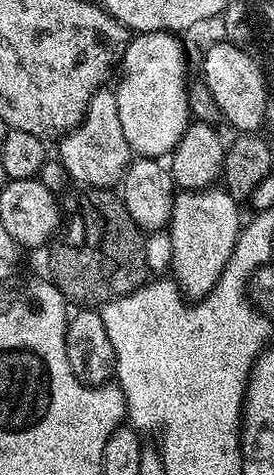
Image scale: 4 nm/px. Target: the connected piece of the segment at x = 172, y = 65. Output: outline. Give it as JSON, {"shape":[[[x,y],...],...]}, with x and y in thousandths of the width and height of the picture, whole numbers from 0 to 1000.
{"shape":[[[631,67],[504,69],[460,97],[460,112],[438,131],[449,154],[431,179],[423,177],[438,267],[453,267],[453,293],[467,293],[478,316],[526,331],[591,335],[631,322],[682,263],[701,255],[686,160],[679,162],[679,112],[646,82],[653,80]]]}

